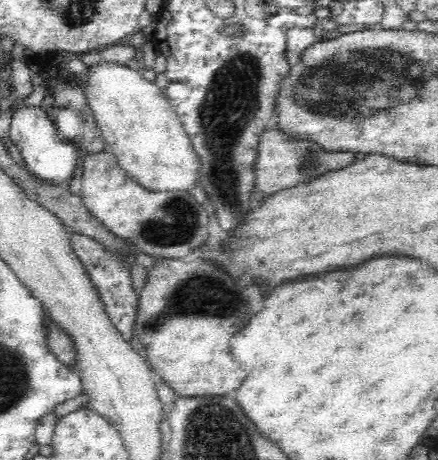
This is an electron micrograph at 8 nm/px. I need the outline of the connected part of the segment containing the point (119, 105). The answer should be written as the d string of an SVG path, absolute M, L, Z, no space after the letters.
M100 63L90 68L87 103L95 114L98 129L101 131L104 146L116 157L116 162L134 182L148 193L190 193L194 186L200 187L201 162L192 146L190 137L183 128L181 120L167 101L164 90L133 71L118 63Z

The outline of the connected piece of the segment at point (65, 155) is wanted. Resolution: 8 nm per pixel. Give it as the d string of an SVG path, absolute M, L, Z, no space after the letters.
M24 99L15 100L10 111L10 131L8 137L18 148L30 172L48 182L69 180L77 162L76 142L71 142L58 134L54 120L50 120L44 106L24 106Z

